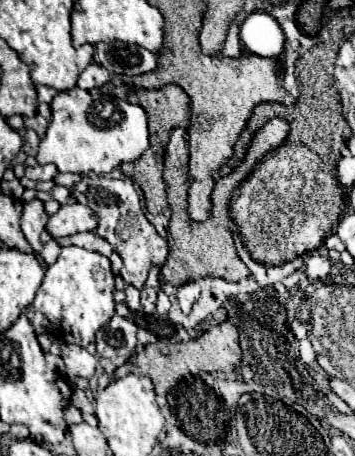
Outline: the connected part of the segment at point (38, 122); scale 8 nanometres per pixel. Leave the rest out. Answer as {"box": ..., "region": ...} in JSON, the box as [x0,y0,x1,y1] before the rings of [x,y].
{"box":[23,114,47,136],"region":[[[35,114],[35,116],[31,116],[31,118],[29,118],[29,116],[25,116],[23,120],[25,120],[25,126],[27,126],[27,128],[33,128],[39,136],[43,136],[43,134],[45,134],[45,130],[47,130],[47,120],[45,120],[43,116]]]}

